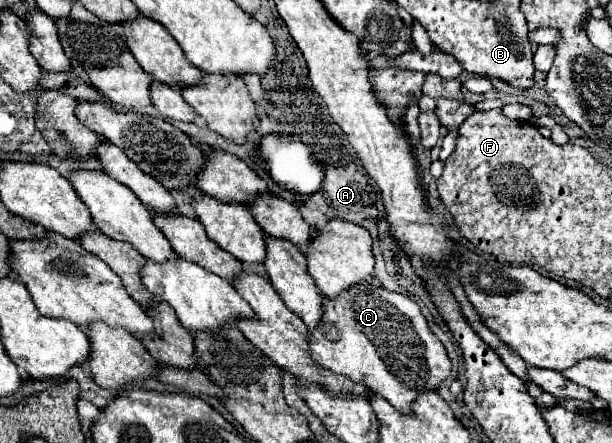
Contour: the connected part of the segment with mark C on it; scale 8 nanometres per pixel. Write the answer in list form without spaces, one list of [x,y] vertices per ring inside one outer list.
[[[377,279],[373,283],[351,287],[349,291],[339,295],[339,299],[325,299],[323,319],[317,325],[317,329],[309,335],[309,345],[311,345],[311,357],[321,367],[337,375],[345,375],[355,383],[363,383],[375,395],[381,395],[393,407],[397,407],[407,415],[411,415],[413,411],[411,405],[419,397],[419,393],[437,391],[439,385],[451,373],[451,359],[447,357],[443,343],[429,329],[429,323],[421,315],[419,305],[405,295],[397,295],[383,289]]]

